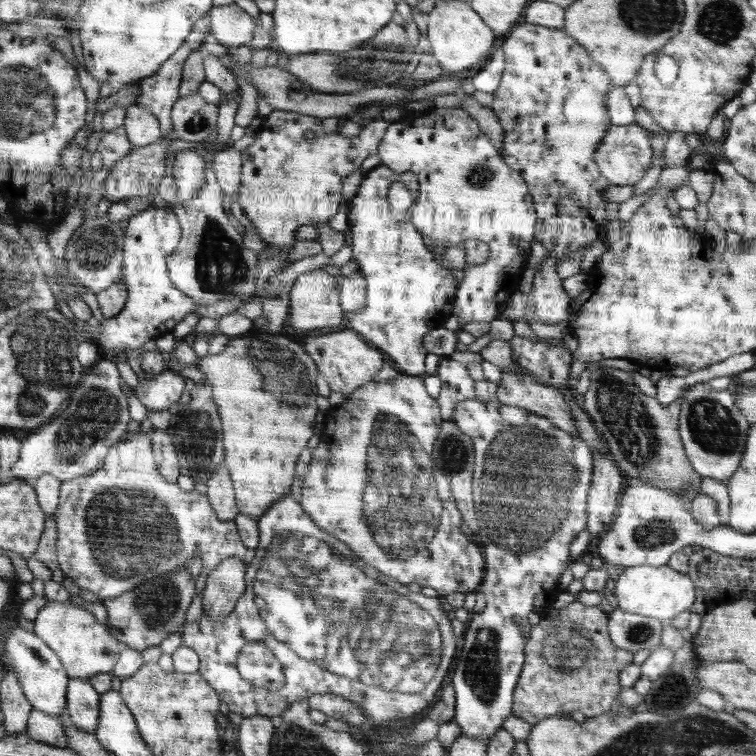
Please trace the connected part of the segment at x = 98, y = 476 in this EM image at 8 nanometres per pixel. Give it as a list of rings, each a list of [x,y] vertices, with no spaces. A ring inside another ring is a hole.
[[[152,432],[125,435],[109,450],[102,469],[62,482],[61,506],[54,518],[58,529],[57,556],[62,572],[78,588],[96,594],[100,600],[112,600],[143,582],[188,569],[194,556],[200,558],[202,571],[210,575],[226,558],[238,557],[248,564],[252,555],[250,548],[242,542],[237,522],[234,519],[222,522],[208,496],[196,490],[185,492],[177,483],[166,481],[158,473]]]

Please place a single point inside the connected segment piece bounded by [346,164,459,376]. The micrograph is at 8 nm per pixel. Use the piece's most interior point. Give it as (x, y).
(408, 293)

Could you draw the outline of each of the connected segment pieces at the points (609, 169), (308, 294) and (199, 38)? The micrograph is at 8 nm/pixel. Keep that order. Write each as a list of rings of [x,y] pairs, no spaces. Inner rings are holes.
[[[637,122],[628,125],[611,124],[609,132],[602,137],[602,144],[598,145],[597,154],[595,154],[595,161],[601,168],[601,174],[616,186],[633,185],[640,182],[652,164],[654,154],[648,138],[650,138],[650,131],[640,127]]]
[[[316,269],[301,274],[296,278],[294,286],[289,290],[289,316],[288,322],[294,334],[318,331],[318,328],[336,328],[342,324],[341,288],[338,288],[339,276],[326,274],[326,270]]]
[[[209,14],[198,21],[194,26],[193,33],[190,33],[185,44],[165,62],[161,68],[153,74],[152,77],[142,78],[141,81],[134,83],[134,86],[140,88],[140,97],[136,100],[139,106],[145,107],[146,110],[152,110],[161,122],[161,136],[166,137],[166,134],[173,132],[172,110],[173,105],[180,100],[181,82],[184,79],[184,66],[188,60],[190,53],[196,49],[201,49],[202,44],[205,44],[206,33],[210,33],[212,29],[211,19]]]

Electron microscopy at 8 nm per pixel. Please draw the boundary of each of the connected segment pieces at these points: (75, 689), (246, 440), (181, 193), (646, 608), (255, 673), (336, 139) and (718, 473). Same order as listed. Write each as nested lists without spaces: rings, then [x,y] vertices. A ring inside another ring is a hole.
[[[76,678],[68,684],[66,716],[80,732],[95,733],[101,720],[101,693],[86,679]]]
[[[253,330],[230,341],[219,354],[206,354],[199,359],[198,370],[212,385],[214,403],[222,418],[224,430],[225,464],[234,474],[237,507],[242,514],[258,519],[275,504],[285,498],[294,482],[294,466],[306,448],[308,440],[314,436],[316,418],[316,376],[319,370],[310,360],[304,348],[284,336]]]
[[[184,150],[174,157],[172,174],[177,186],[178,202],[192,200],[198,190],[205,186],[204,156],[200,152]]]
[[[668,564],[652,567],[640,565],[626,567],[615,580],[614,595],[618,600],[618,609],[629,613],[658,618],[660,621],[671,620],[680,612],[692,608],[696,597],[696,583],[687,574],[673,570]]]
[[[254,641],[242,648],[237,668],[244,678],[266,690],[278,690],[286,684],[282,663],[273,650],[260,641]]]
[[[273,110],[266,118],[259,117],[261,123],[255,141],[241,152],[241,182],[237,202],[259,236],[268,243],[268,249],[264,251],[264,262],[257,268],[257,294],[264,295],[264,298],[273,298],[268,296],[268,289],[272,285],[269,280],[280,280],[284,290],[283,279],[275,278],[274,273],[292,263],[289,252],[292,243],[296,243],[295,234],[298,229],[304,224],[313,226],[318,226],[319,223],[330,224],[330,217],[338,212],[340,201],[344,201],[342,196],[344,178],[352,171],[362,169],[362,162],[371,154],[377,153],[378,146],[384,140],[392,122],[386,119],[372,121],[362,128],[358,136],[350,138],[344,137],[338,129],[326,134],[321,124],[322,119],[306,114]],[[306,132],[314,132],[314,139],[306,139],[304,137]]]
[[[709,384],[692,385],[682,400],[680,414],[681,442],[693,470],[702,478],[714,478],[724,482],[733,478],[741,467],[752,425],[734,403],[728,389],[715,390]]]

